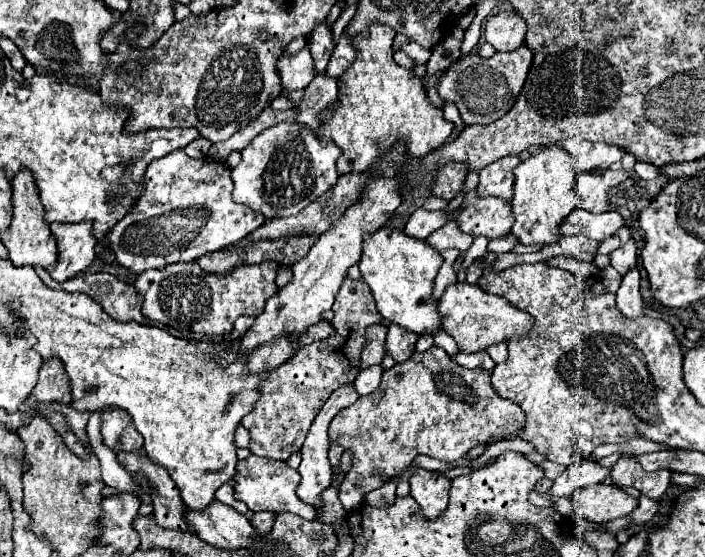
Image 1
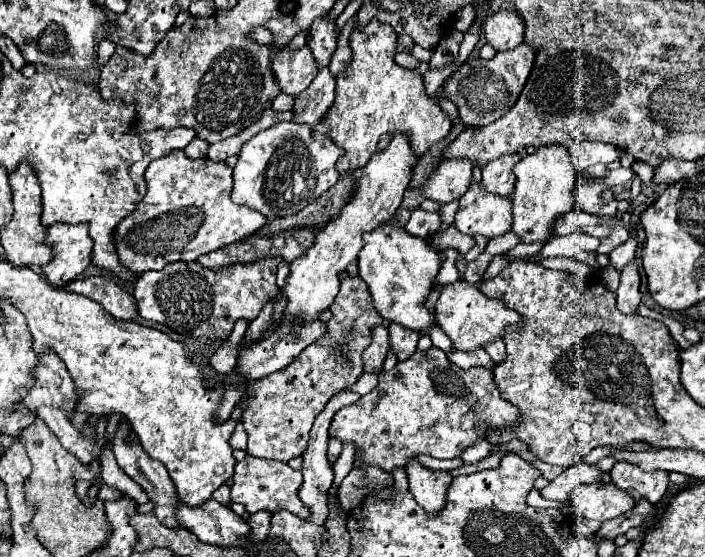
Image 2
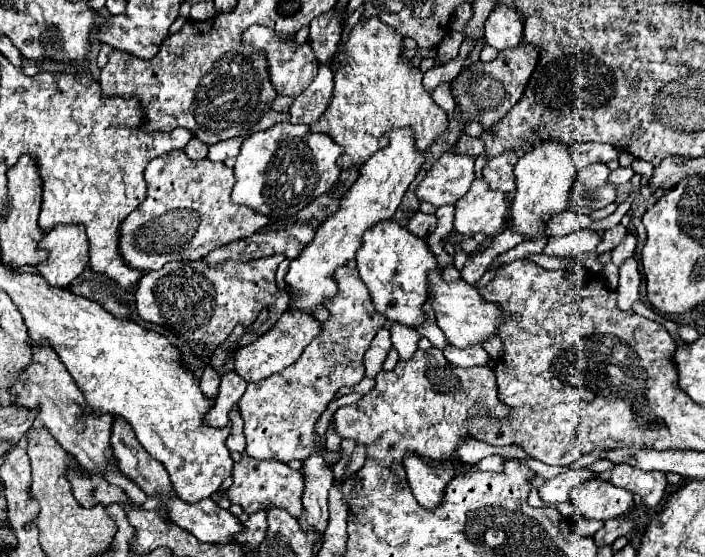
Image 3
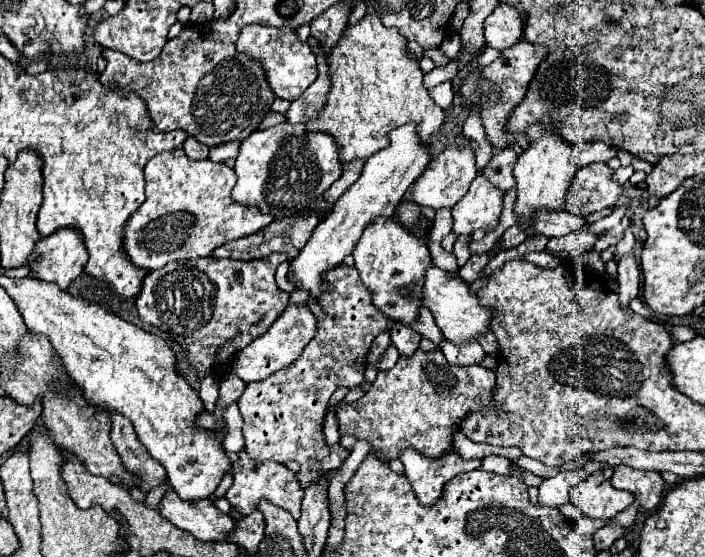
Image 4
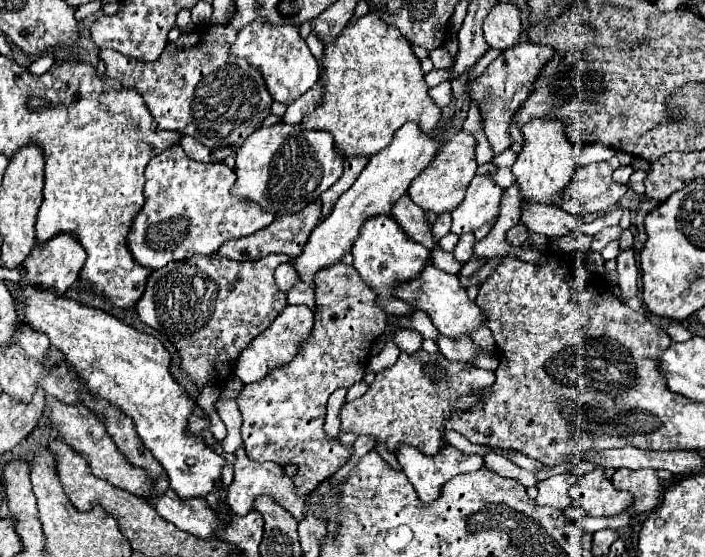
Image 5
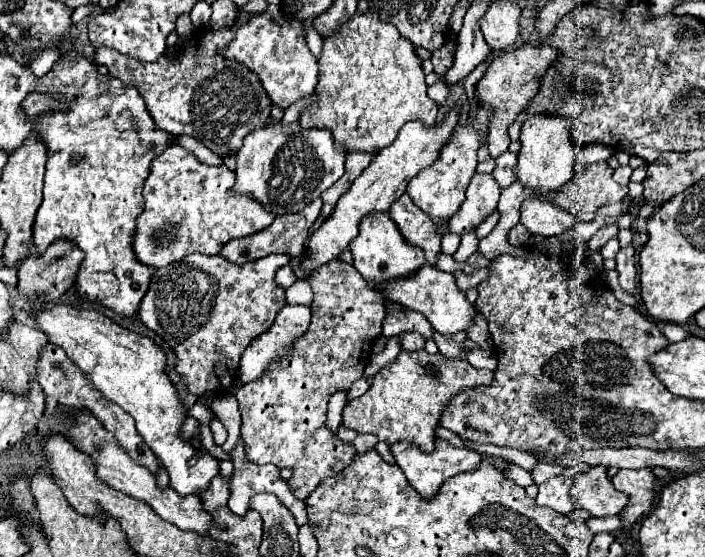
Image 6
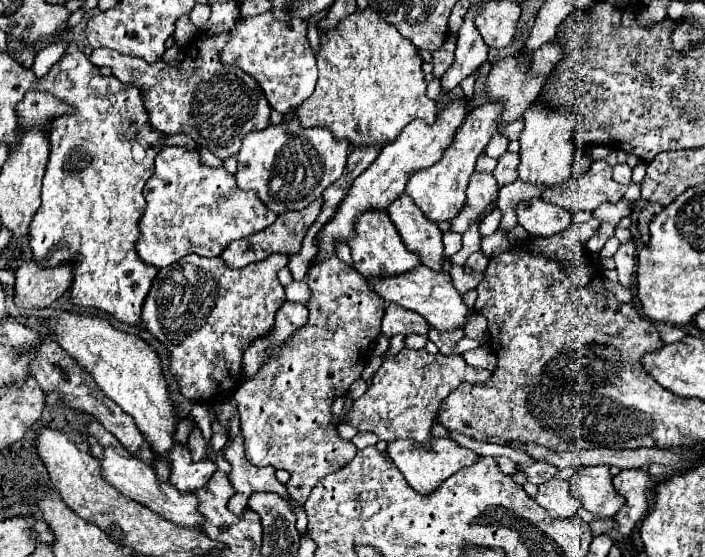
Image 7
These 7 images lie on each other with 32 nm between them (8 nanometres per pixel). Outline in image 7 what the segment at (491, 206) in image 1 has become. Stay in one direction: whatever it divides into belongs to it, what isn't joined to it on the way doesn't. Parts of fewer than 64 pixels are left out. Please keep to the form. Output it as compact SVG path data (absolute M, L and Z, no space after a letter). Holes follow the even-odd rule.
M474 172L470 178L470 186L466 190L466 204L450 220L450 230L464 234L464 230L468 230L470 224L480 220L486 214L486 210L492 204L496 204L498 190L500 190L500 186L492 174Z

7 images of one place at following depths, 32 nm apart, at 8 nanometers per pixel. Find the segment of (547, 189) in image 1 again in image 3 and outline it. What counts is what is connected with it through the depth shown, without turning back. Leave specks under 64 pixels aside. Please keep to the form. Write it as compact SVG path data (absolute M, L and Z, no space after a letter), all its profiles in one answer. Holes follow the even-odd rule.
M540 142L532 152L526 152L514 166L516 192L512 200L512 226L524 240L536 240L546 236L546 222L570 208L570 190L574 186L576 168L572 164L572 152L560 142Z

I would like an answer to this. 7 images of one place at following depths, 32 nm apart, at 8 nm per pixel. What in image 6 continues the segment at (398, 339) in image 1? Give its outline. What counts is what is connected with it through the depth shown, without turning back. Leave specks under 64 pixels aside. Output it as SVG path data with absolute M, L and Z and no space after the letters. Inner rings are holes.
M406 332L406 334L400 334L398 338L400 338L400 346L404 350L410 350L410 352L414 352L414 350L424 346L424 338L418 332Z

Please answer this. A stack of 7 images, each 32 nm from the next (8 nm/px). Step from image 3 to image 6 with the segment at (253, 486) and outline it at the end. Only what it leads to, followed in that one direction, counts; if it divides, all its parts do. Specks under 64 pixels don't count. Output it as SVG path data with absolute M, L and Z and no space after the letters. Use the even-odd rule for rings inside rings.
M236 446L232 452L232 462L234 462L234 476L230 480L230 498L228 498L228 508L238 514L238 516L244 516L248 510L250 510L250 498L254 494L274 494L296 518L298 526L302 526L306 520L308 520L306 502L304 500L298 500L294 498L294 494L290 492L290 484L288 480L280 478L280 468L274 466L274 464L264 464L264 466L258 466L254 462L250 462L244 454L244 448L242 446Z

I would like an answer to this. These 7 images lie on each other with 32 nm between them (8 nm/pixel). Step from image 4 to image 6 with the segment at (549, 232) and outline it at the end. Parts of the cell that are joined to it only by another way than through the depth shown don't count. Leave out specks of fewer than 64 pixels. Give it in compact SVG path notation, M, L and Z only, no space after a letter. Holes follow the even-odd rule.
M528 198L520 206L520 222L528 228L528 232L550 238L562 236L566 230L570 230L576 224L576 218L556 204Z

